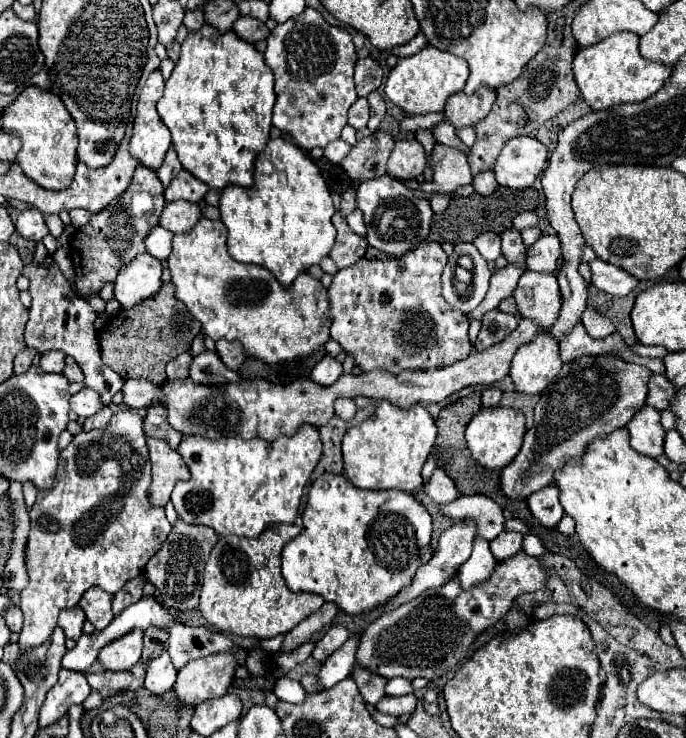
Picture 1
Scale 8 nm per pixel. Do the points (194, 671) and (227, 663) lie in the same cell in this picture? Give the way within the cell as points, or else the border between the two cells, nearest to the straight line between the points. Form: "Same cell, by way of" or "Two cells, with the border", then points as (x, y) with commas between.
Same cell, by way of (211, 667)

